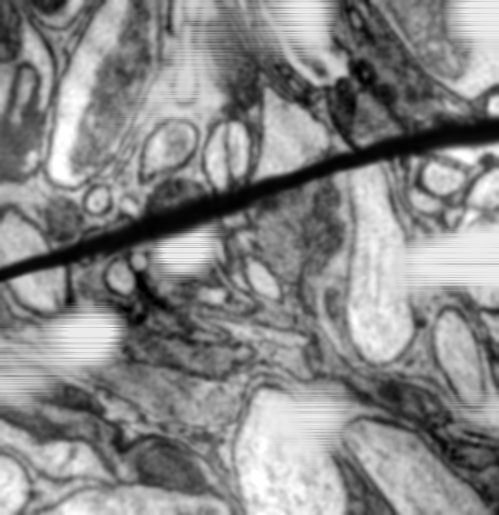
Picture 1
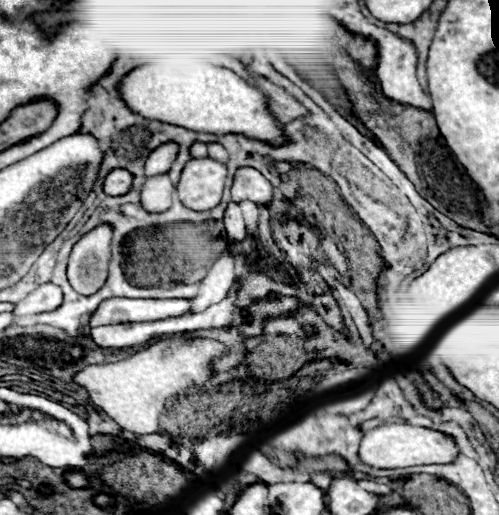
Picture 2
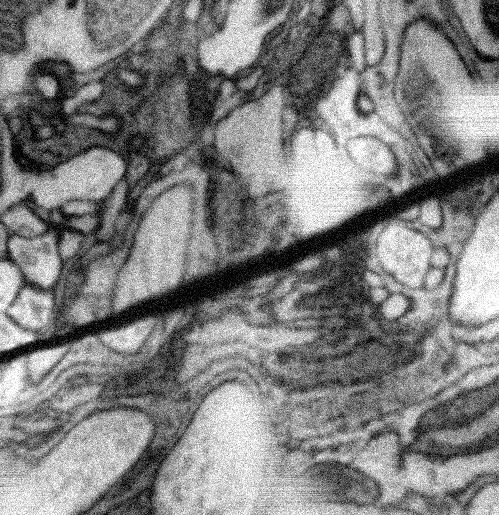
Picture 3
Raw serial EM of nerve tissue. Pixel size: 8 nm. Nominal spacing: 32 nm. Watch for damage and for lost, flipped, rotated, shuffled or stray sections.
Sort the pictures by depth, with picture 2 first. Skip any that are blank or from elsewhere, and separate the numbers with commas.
2, 1, 3

